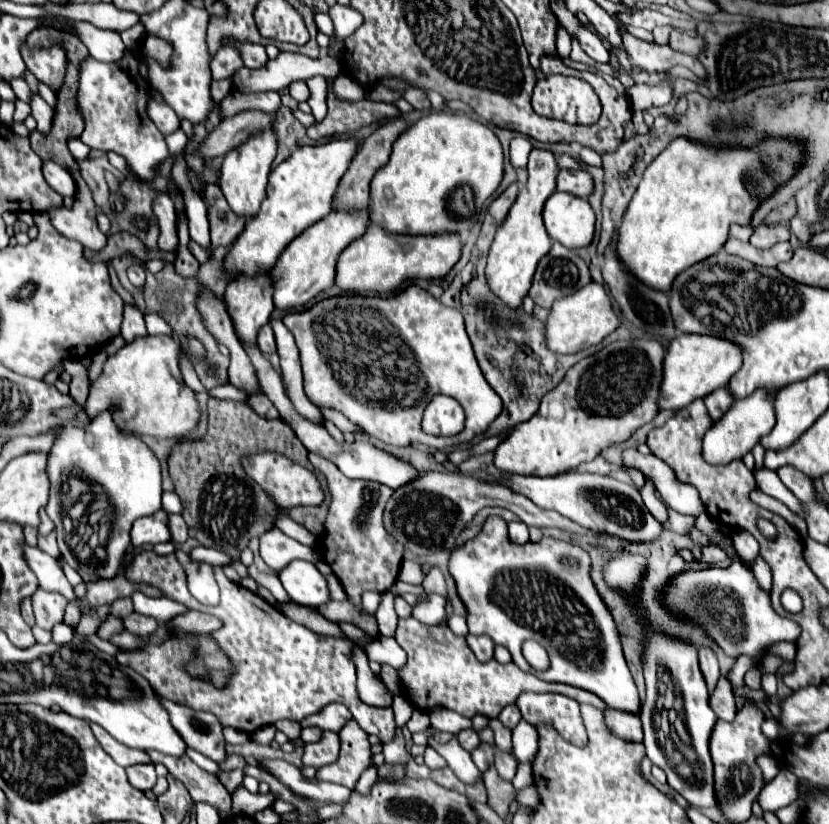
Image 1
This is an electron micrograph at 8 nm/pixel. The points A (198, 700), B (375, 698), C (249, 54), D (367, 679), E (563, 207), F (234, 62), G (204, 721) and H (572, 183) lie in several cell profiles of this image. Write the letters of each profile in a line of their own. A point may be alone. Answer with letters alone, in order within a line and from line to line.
A
B D
C
E
F
G
H

